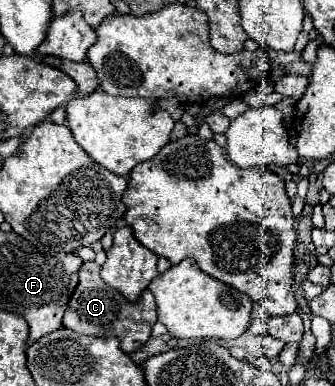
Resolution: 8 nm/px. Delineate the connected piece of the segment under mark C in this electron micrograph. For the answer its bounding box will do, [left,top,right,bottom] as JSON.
[64,262,156,354]

